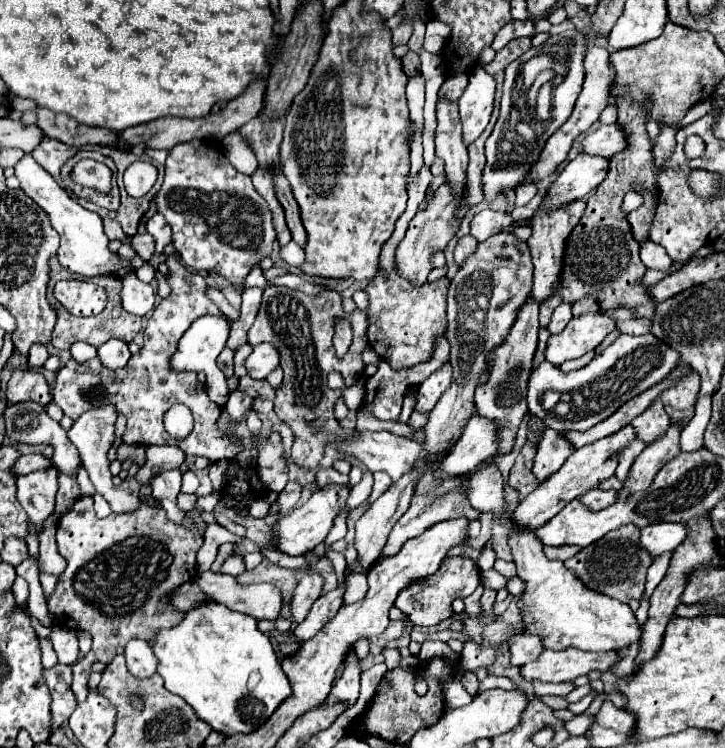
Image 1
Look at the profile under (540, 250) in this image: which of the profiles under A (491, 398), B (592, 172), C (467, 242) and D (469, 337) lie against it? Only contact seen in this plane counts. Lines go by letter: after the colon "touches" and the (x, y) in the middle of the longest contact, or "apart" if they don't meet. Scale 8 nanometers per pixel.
A: touches (535, 298)
B: touches (562, 205)
C: apart
D: touches (533, 266)

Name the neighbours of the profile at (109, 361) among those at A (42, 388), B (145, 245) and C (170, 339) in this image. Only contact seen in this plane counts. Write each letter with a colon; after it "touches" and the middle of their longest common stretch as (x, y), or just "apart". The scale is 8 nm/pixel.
A: apart
B: apart
C: touches (111, 368)

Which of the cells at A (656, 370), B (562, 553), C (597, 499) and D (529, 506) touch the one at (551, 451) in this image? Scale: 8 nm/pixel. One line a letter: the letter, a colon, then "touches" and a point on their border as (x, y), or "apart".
A: touches (554, 430)
B: apart
C: apart
D: touches (559, 468)

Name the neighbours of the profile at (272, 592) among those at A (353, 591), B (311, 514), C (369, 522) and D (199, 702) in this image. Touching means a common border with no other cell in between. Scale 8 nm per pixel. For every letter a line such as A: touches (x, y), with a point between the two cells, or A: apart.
A: apart
B: apart
C: apart
D: touches (233, 610)

